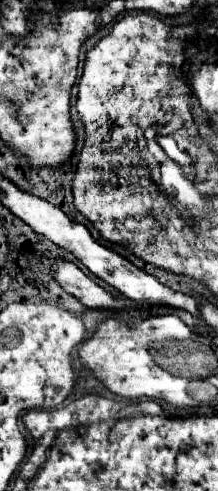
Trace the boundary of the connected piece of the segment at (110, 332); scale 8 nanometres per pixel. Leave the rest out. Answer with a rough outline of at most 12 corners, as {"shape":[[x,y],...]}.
{"shape":[[177,316],[107,320],[81,362],[119,396],[197,406],[153,344],[191,340]]}

